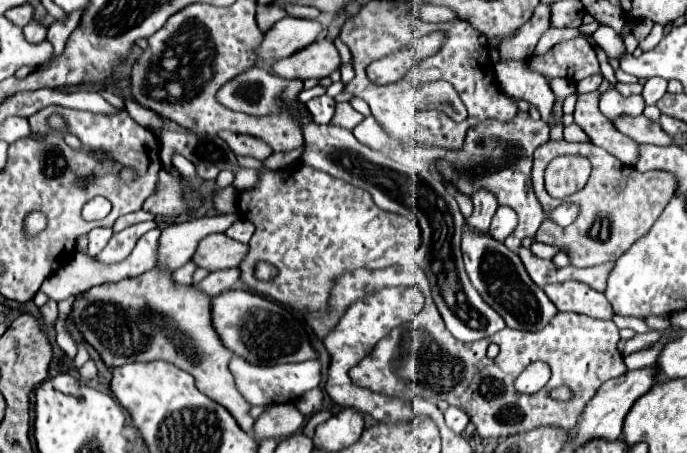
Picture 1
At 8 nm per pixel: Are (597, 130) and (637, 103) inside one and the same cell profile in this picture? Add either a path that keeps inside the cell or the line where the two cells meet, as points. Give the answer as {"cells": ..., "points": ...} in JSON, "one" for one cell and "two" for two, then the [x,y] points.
{"cells":"two","points":[[611,119],[606,118],[606,116],[602,114],[602,111],[599,109],[598,98],[602,92],[605,92],[606,90],[609,90],[612,87]]}

